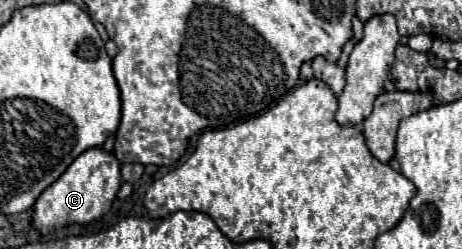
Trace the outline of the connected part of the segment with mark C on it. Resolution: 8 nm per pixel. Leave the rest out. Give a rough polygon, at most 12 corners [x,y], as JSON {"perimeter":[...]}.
{"perimeter":[[88,148],[36,200],[40,232],[92,222],[122,184],[114,152]]}

